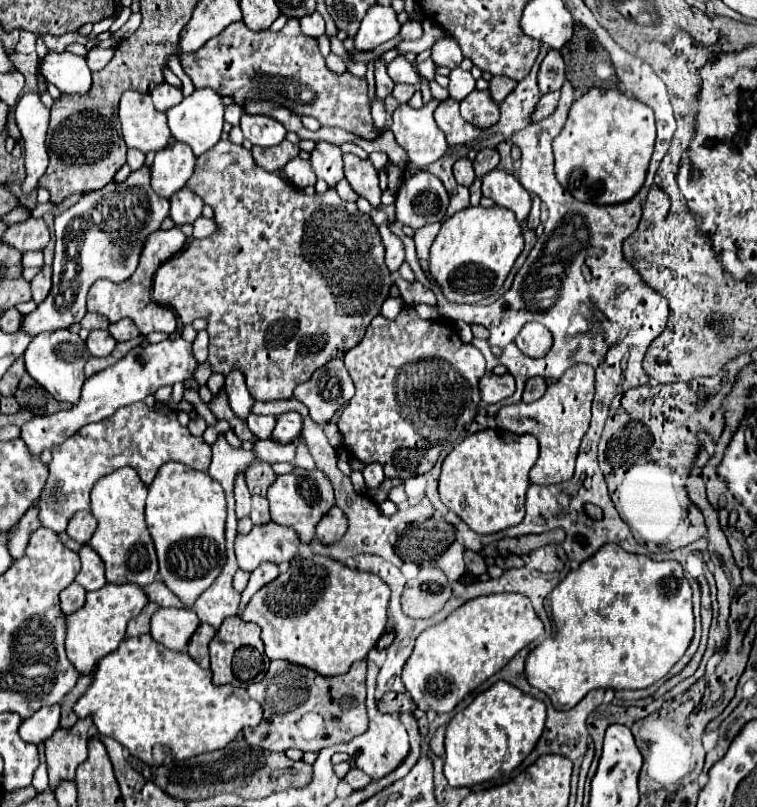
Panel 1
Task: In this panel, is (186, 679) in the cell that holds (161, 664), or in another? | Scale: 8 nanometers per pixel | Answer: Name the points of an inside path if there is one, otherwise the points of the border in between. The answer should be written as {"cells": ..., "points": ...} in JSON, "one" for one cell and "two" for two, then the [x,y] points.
{"cells":"one","points":[[170,671]]}

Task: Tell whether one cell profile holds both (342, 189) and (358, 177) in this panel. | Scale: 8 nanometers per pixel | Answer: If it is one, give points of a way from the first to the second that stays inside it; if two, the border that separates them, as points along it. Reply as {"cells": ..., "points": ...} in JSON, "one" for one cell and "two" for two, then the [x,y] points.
{"cells":"two","points":[[344,179],[347,179],[349,181],[351,188],[353,188],[354,190],[354,193],[357,193],[360,197]]}

